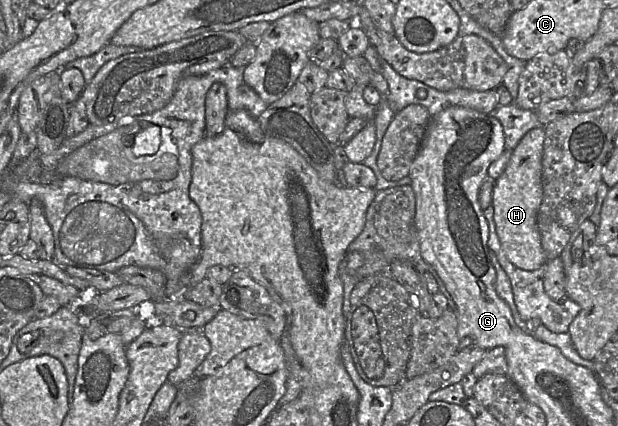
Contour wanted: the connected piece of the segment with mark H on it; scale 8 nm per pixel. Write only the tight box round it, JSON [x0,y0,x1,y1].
[492,127,547,271]

